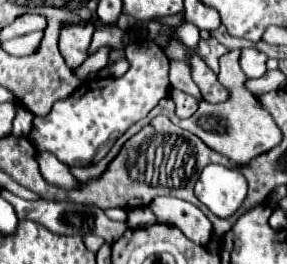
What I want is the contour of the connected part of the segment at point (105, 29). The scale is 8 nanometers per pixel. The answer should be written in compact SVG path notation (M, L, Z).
M98 19L94 21L96 25L96 31L94 31L94 37L92 37L92 47L90 47L90 53L94 53L98 47L102 45L110 45L114 49L122 49L124 45L120 43L124 31L118 29L116 25L100 25Z

